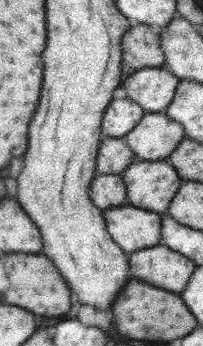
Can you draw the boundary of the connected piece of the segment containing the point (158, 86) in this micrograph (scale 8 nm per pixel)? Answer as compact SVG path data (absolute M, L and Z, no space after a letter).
M139 68L121 81L125 96L148 113L164 112L181 80L170 71L158 68Z

